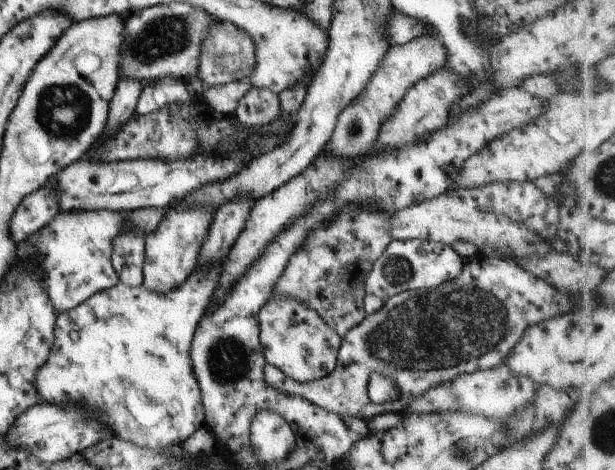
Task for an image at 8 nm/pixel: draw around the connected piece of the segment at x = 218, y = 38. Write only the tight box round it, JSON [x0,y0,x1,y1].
[196,20,255,90]

